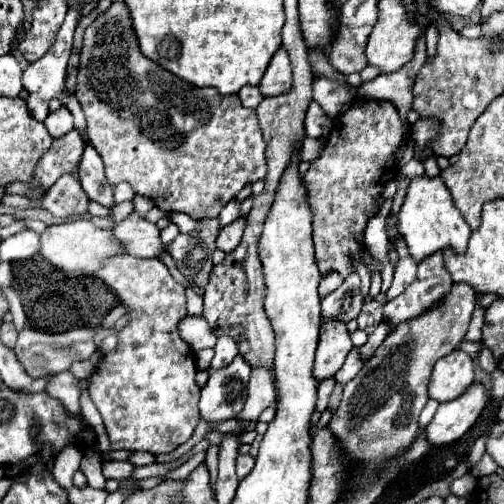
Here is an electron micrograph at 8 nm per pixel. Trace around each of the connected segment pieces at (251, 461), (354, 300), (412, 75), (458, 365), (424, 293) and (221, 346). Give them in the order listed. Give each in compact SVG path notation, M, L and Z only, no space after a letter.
M241 454L237 458L237 476L243 480L253 470L253 466L255 466L255 458L251 454Z
M351 274L347 280L343 280L343 284L333 294L321 300L323 318L337 318L345 324L359 316L361 306L363 306L363 300L361 300L357 274Z
M421 35L417 41L417 52L415 58L409 61L397 74L381 74L371 82L365 82L357 94L363 98L373 98L373 100L387 100L391 104L395 104L395 108L399 110L401 118L405 120L407 110L411 108L413 100L411 100L411 86L417 76L421 66L425 64L426 39L425 35Z
M455 350L435 364L429 382L429 398L437 402L459 398L473 384L473 378L475 362L463 350Z
M437 252L419 264L417 278L397 298L389 300L383 308L383 320L389 324L389 332L395 330L403 320L413 320L421 312L437 306L451 290L453 280L443 264L443 254Z
M221 336L217 340L217 346L215 346L215 358L211 362L211 368L213 370L219 370L219 368L225 368L229 366L229 362L233 362L233 358L237 356L237 344L233 342L233 338L229 336Z

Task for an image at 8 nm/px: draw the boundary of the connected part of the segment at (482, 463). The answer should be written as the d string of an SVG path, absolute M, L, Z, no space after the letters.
M485 453L481 460L470 470L470 472L477 478L491 475L496 472L497 468L497 463L489 454Z

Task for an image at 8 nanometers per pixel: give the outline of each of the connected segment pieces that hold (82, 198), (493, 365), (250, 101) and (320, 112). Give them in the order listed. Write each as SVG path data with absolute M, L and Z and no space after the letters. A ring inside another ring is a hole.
M65 174L55 182L55 186L43 198L43 208L63 220L71 218L71 216L83 216L83 214L87 214L87 208L89 208L89 196L81 188L79 180L73 178L71 174ZM73 202L75 202L75 206L67 208Z
M482 341L479 343L481 344L481 352L478 358L479 365L484 371L492 373L498 366L497 361L489 348Z
M243 86L241 92L239 92L239 98L241 98L243 106L247 106L247 108L257 108L259 102L263 100L263 96L261 96L257 86Z
M311 102L305 116L305 134L311 138L321 138L325 122L327 122L327 112L317 102Z

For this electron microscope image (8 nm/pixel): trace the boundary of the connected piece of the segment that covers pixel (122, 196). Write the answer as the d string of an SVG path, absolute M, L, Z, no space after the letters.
M127 182L117 184L117 190L115 190L115 202L117 204L125 202L125 200L133 200L133 196L135 196L135 190Z

